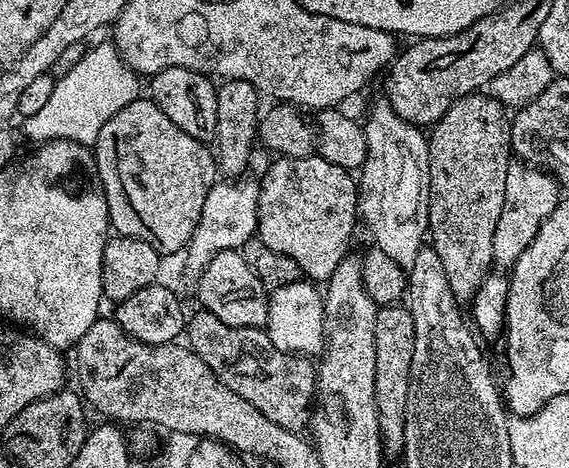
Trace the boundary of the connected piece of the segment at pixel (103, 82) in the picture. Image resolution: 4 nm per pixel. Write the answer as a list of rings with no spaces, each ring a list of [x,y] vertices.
[[[107,44],[96,45],[84,52],[78,64],[57,80],[50,100],[35,115],[23,118],[24,133],[33,137],[33,142],[65,137],[68,141],[95,146],[98,131],[106,127],[108,120],[141,96],[141,78],[123,61],[115,44]]]

